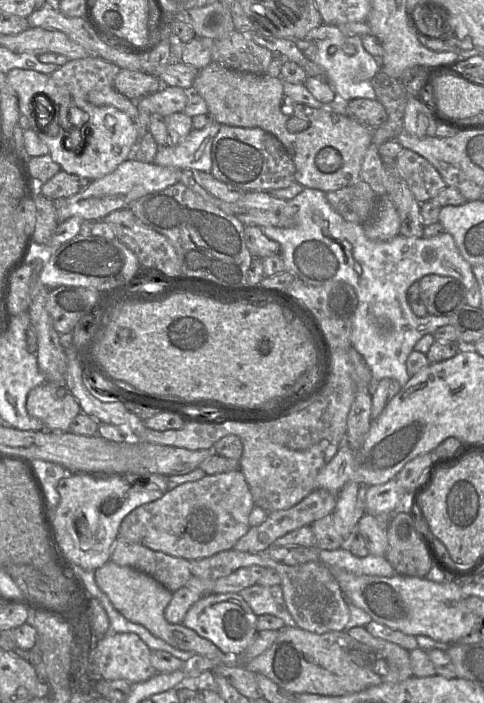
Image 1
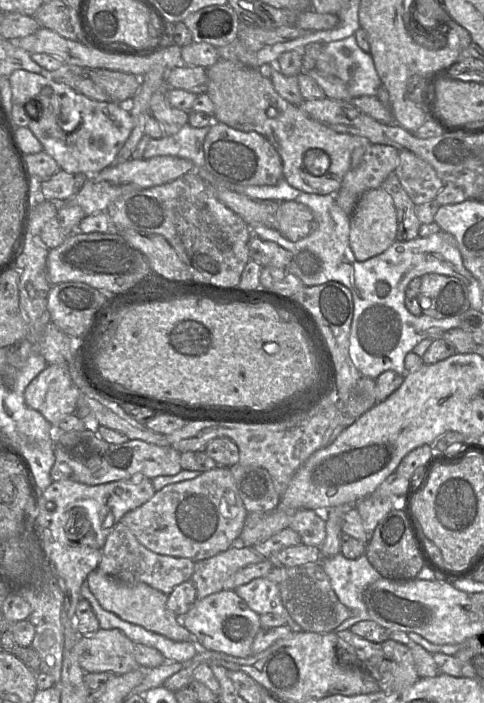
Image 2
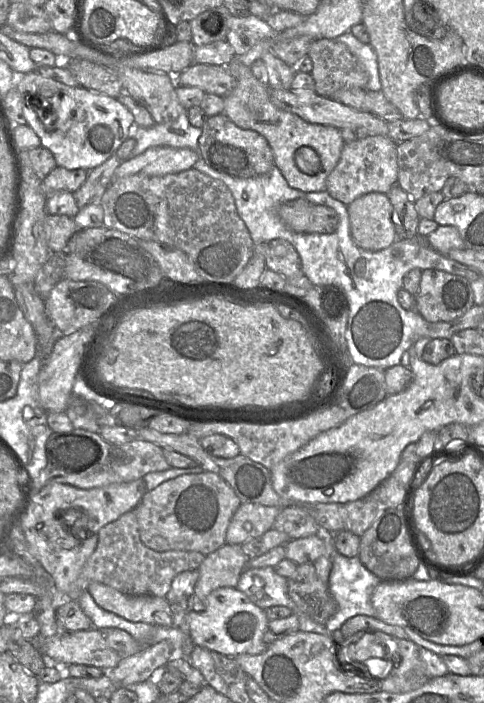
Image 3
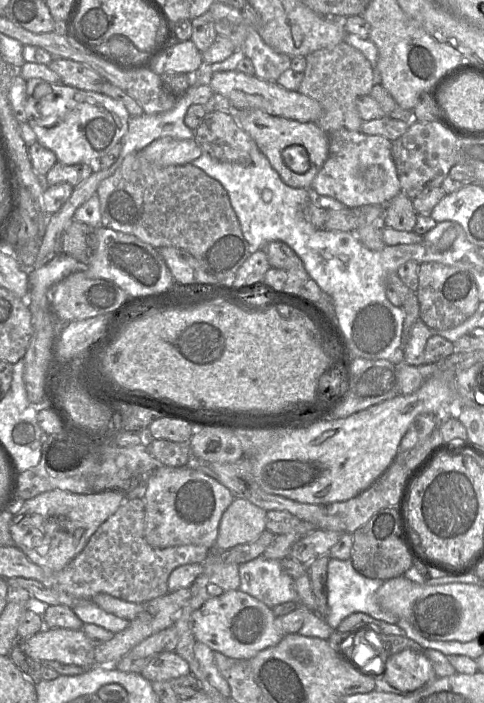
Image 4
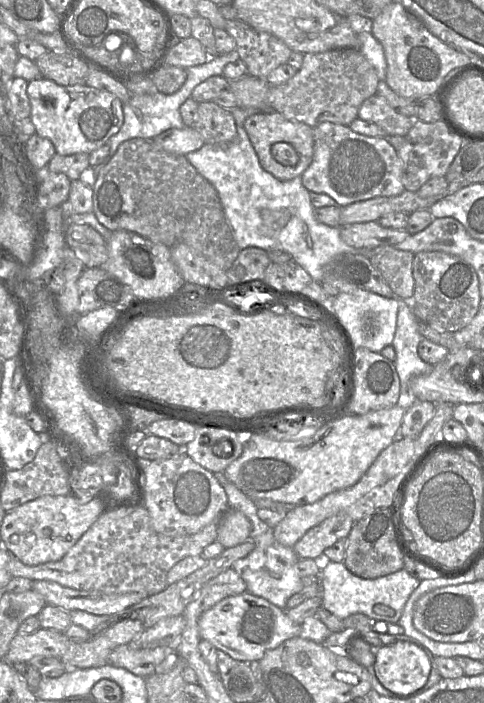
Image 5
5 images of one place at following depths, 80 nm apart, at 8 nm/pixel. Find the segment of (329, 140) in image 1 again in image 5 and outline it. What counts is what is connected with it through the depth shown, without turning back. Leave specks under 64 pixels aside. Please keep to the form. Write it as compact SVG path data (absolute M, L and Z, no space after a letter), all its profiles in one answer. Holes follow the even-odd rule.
M262 112L249 116L244 123L245 131L257 153L264 170L281 181L301 177L314 156L314 128L289 119L278 112Z

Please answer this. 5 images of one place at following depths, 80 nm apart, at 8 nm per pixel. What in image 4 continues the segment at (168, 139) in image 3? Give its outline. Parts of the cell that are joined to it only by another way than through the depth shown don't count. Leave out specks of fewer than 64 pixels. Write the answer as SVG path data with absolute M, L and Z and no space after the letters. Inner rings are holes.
M184 94L178 98L175 106L169 111L131 116L127 132L120 140L122 150L115 161L116 169L127 155L140 152L157 139L163 137L171 137L176 140L194 139L195 130L185 124L185 115L191 104Z

